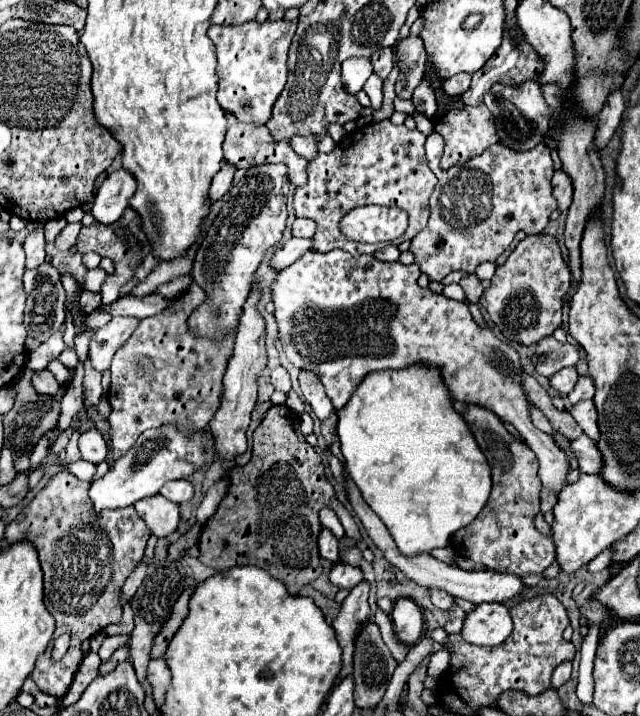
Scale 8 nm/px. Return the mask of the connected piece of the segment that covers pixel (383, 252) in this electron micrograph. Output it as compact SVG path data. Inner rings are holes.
M390 245L390 247L382 247L382 249L378 249L378 251L374 253L374 257L376 257L378 261L394 263L394 261L398 261L398 257L400 257L400 251L398 251L398 247Z

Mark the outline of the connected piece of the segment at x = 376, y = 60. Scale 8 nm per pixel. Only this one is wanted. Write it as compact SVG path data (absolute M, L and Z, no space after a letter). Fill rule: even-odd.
M378 49L372 57L372 67L374 67L374 73L380 77L380 79L386 79L388 73L392 71L394 67L394 57L392 57L392 51L390 49Z

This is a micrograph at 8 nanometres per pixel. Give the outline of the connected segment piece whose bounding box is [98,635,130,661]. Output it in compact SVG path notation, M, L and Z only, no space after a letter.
M116 635L116 637L106 637L104 641L102 641L102 645L100 645L100 649L98 649L98 655L100 655L100 659L102 661L106 661L106 659L110 659L110 655L120 647L120 645L124 645L124 643L128 643L130 639L126 637L126 635Z

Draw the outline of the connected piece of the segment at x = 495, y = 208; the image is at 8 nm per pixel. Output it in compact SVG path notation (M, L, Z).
M432 133L426 139L426 157L428 165L438 177L436 189L430 197L430 219L422 233L418 233L410 241L410 251L414 255L416 265L422 273L430 277L430 281L442 281L452 271L466 271L474 273L474 269L484 261L496 261L514 241L514 233L524 231L526 235L538 235L550 221L550 213L556 211L556 199L552 197L552 159L550 149L540 143L532 151L516 153L502 143L490 145L482 155L470 159L466 169L440 169L441 153L444 148L444 139L438 133Z

